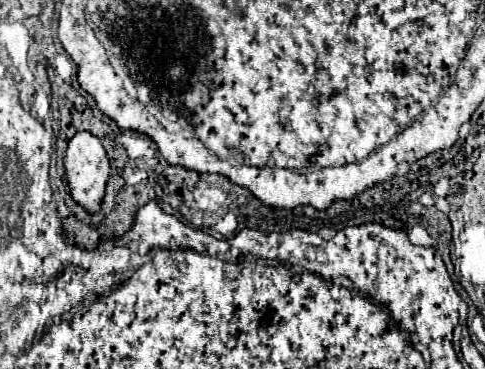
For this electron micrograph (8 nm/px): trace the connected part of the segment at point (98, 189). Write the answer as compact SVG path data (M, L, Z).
M77 132L69 140L69 146L65 152L65 172L67 172L67 180L69 180L71 198L91 214L99 212L103 196L105 196L107 178L111 172L111 164L105 154L105 148L101 146L101 140L97 136L93 136L91 132Z

